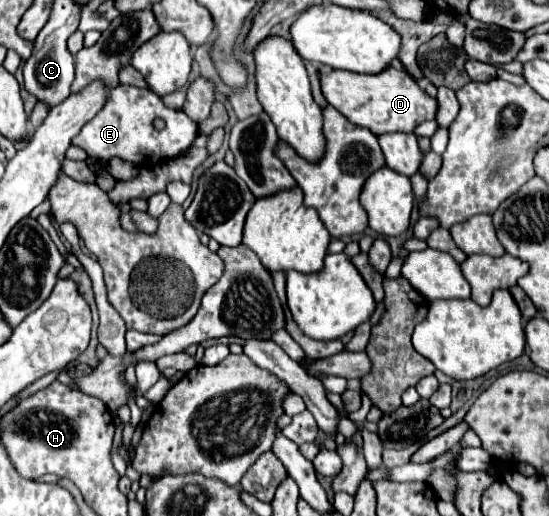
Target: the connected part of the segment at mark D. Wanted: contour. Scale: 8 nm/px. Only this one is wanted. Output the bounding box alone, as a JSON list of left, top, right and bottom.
[320,63,438,135]

